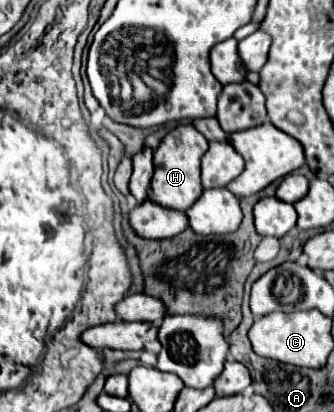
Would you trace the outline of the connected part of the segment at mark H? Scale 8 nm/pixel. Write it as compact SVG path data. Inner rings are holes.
M191 124L185 126L177 126L173 128L159 144L159 148L155 150L155 174L151 178L151 188L149 188L149 200L157 202L163 208L171 208L171 210L179 210L179 212L187 212L193 202L201 196L203 188L199 182L199 160L205 154L209 142L203 134L199 134L199 130Z

